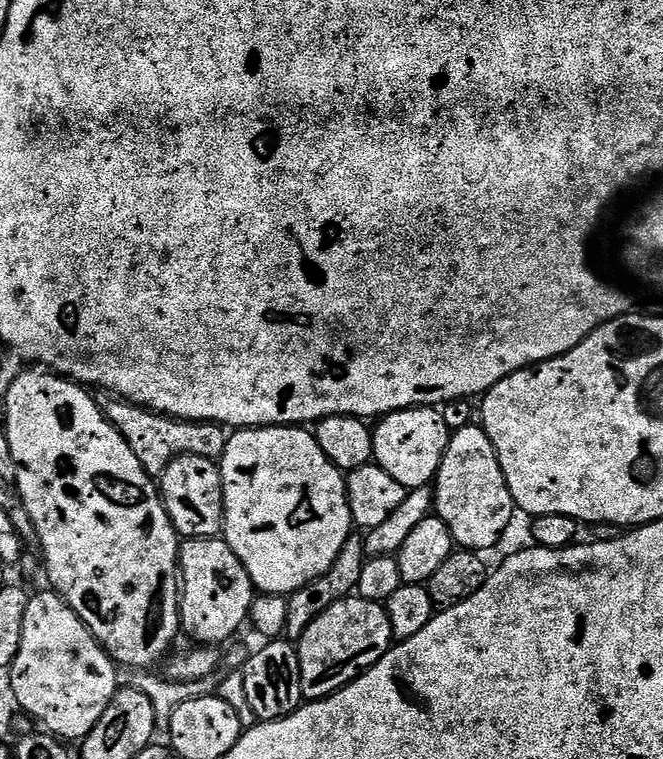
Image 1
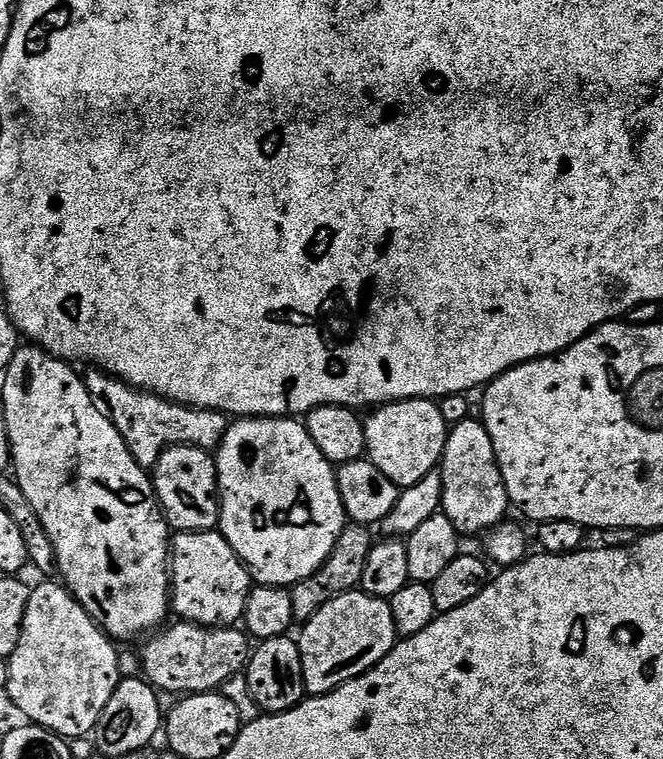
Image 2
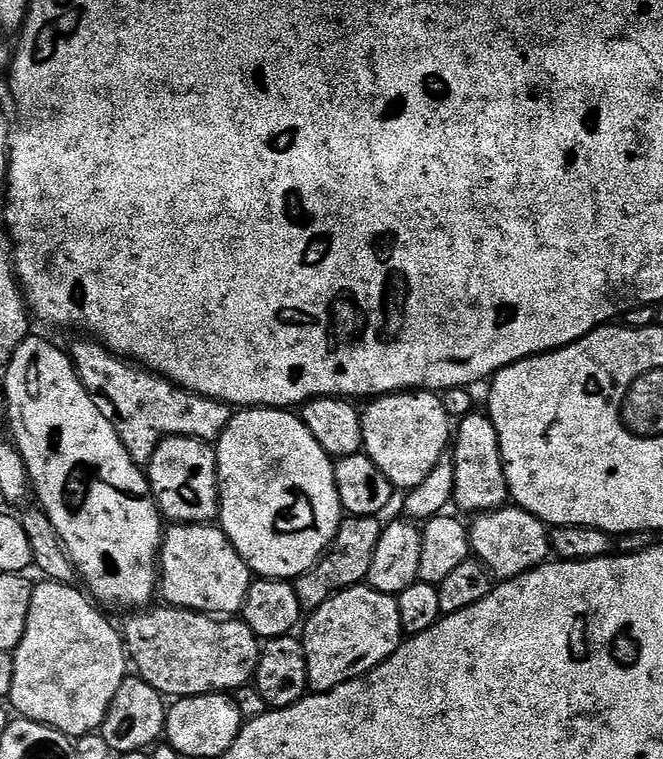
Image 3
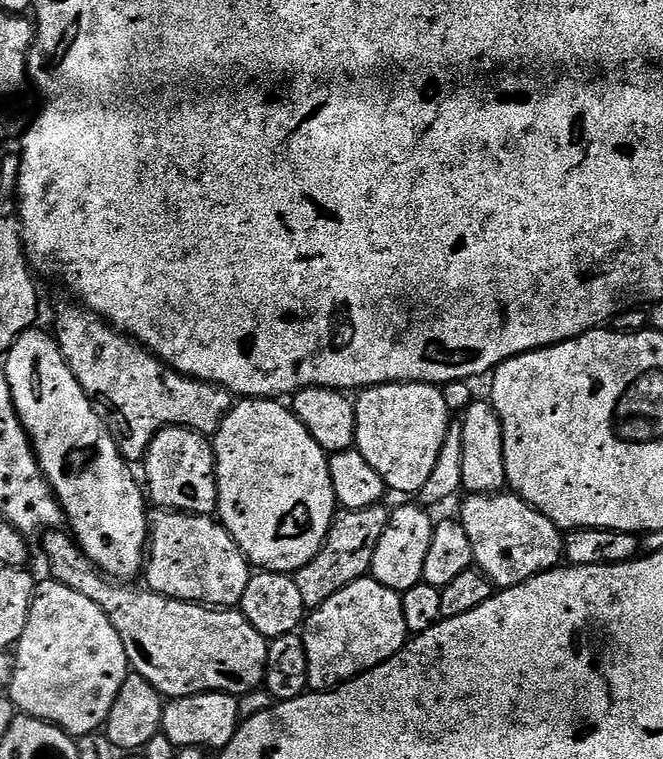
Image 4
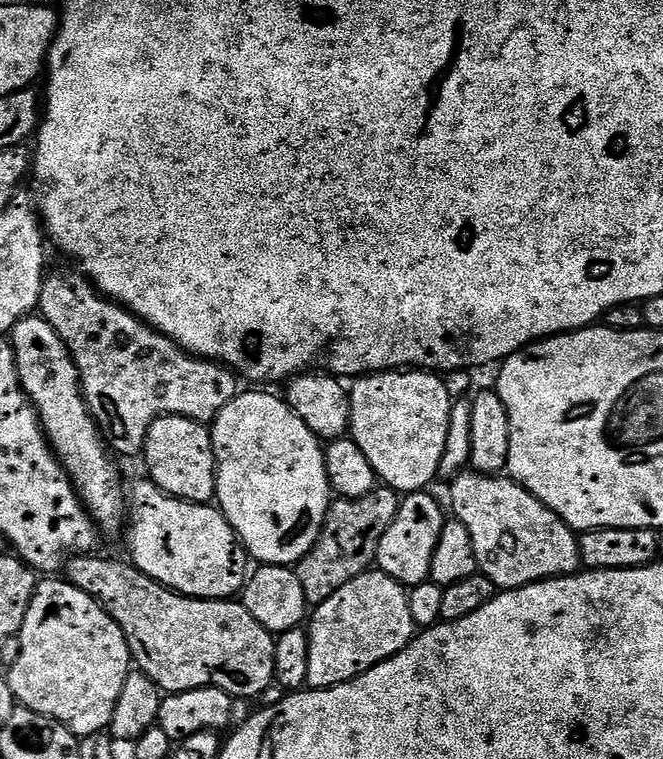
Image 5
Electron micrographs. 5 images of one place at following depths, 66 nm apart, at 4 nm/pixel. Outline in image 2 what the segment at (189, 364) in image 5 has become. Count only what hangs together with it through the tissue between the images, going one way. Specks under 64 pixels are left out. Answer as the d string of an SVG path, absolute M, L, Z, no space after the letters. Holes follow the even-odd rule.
M92 370L89 373L84 376L84 385L88 387L90 398L94 398L94 406L108 415L118 434L122 434L134 462L138 462L138 466L145 470L155 469L158 458L167 448L194 446L215 453L226 438L230 420L225 413L175 404L153 392L141 392L139 388L132 388L106 372Z

